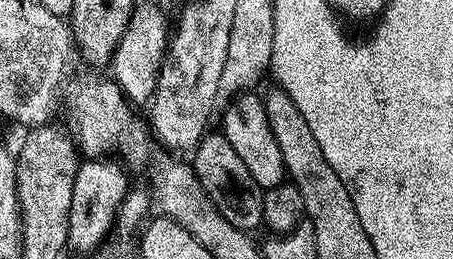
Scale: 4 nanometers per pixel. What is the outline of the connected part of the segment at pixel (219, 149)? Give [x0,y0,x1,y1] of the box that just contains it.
[192,131,262,231]

